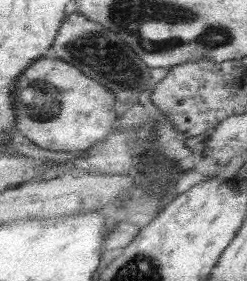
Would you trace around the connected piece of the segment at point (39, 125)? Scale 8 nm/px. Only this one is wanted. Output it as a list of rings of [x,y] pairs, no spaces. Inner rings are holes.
[[[44,57],[36,60],[18,80],[16,109],[19,114],[18,130],[35,144],[59,152],[79,152],[93,149],[117,129],[117,96],[95,78],[81,72],[81,68]]]

